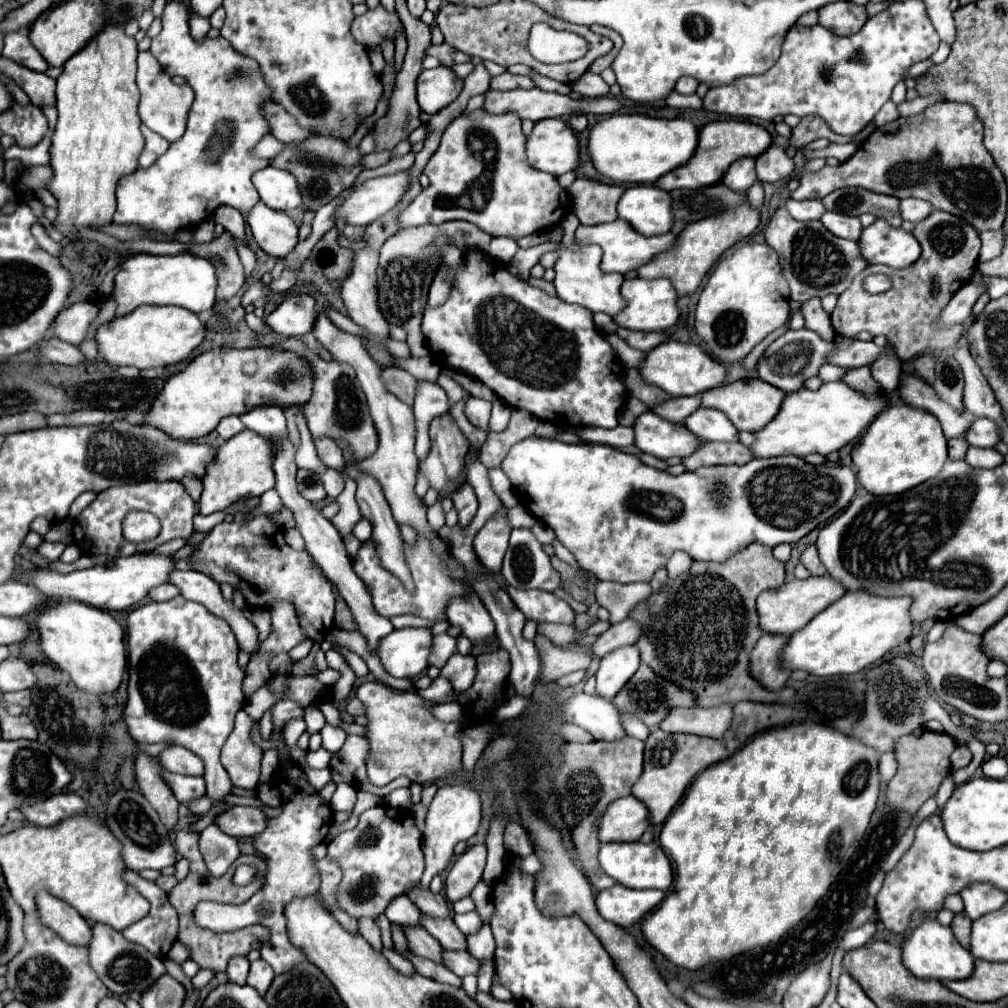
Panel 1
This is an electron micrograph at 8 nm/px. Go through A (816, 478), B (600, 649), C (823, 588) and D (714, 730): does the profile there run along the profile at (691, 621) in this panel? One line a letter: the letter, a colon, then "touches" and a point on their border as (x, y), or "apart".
A: touches (734, 552)
B: touches (638, 624)
C: touches (756, 603)
D: touches (715, 705)

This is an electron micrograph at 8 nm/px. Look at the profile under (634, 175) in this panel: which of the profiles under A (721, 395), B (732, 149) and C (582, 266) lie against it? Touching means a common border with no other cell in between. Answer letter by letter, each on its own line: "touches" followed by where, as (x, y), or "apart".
A: apart
B: touches (685, 162)
C: apart

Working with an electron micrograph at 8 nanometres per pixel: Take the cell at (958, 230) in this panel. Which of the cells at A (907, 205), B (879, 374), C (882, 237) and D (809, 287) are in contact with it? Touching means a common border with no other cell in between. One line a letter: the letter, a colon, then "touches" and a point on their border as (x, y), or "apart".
A: touches (924, 217)
B: touches (897, 357)
C: touches (904, 267)
D: touches (851, 283)

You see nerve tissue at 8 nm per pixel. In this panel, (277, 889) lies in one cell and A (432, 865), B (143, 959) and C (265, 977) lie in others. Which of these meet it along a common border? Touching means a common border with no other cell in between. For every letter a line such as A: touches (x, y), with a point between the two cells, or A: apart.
A: apart
B: apart
C: touches (268, 964)

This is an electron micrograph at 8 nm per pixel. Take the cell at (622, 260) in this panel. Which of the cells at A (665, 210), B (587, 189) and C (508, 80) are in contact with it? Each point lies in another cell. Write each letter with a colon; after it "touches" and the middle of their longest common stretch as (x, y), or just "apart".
A: touches (639, 232)
B: touches (599, 223)
C: apart

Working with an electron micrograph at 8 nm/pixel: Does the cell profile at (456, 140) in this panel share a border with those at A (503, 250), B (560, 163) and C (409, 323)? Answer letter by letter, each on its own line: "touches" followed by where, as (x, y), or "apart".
A: touches (505, 236)
B: touches (532, 165)
C: touches (451, 220)

